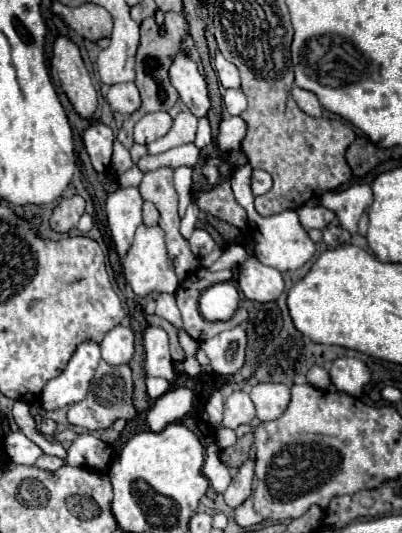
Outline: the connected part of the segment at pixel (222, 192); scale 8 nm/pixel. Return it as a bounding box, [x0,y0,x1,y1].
[191,178,247,228]

